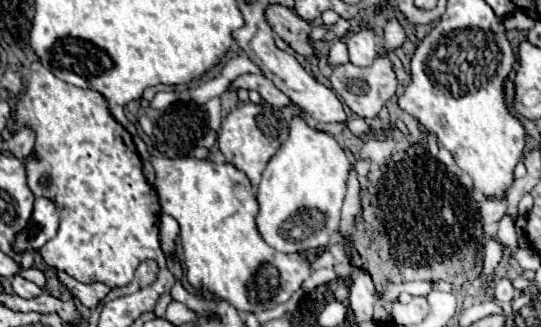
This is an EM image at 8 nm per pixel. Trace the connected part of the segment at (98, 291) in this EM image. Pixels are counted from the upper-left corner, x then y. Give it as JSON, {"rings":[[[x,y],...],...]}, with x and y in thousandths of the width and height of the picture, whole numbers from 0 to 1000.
{"rings":[[[109,829],[105,835],[113,865],[120,865],[120,878],[131,890],[131,896],[142,896],[142,908],[150,914],[150,927],[157,939],[168,939],[176,945],[183,933],[183,920],[201,896],[201,878],[194,865],[168,865],[168,872],[157,872],[157,865],[146,865],[139,859],[135,847],[128,847],[120,829]]]}

